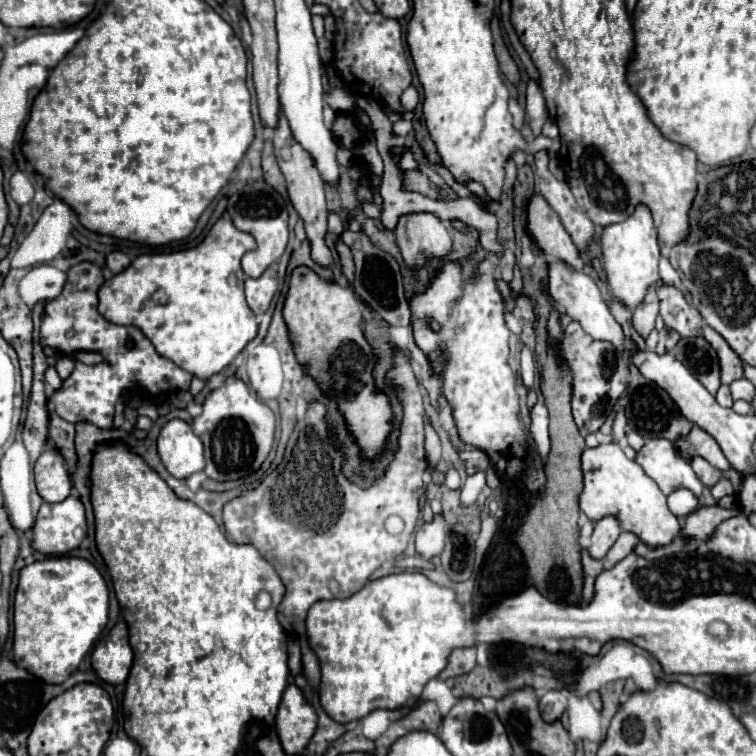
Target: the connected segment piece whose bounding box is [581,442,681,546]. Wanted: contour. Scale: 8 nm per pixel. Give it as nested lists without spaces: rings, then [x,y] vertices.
[[[615,442],[585,448],[581,454],[581,468],[585,478],[585,488],[581,492],[581,512],[585,512],[587,518],[601,520],[603,516],[613,514],[621,520],[623,530],[637,534],[649,546],[665,546],[681,532],[677,518],[667,508],[665,494],[635,460],[629,460],[623,454]]]

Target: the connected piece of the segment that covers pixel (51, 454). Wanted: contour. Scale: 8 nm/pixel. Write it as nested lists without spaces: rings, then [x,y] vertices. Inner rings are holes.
[[[45,450],[35,462],[35,484],[45,502],[63,502],[69,496],[69,472],[57,450]]]

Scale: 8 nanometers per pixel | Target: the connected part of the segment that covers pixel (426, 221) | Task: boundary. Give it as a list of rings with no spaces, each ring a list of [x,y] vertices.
[[[405,214],[395,226],[395,242],[411,268],[443,258],[451,250],[451,234],[435,214]]]

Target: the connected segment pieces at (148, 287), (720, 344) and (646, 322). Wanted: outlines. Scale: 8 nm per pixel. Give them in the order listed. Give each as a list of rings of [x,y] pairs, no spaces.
[[[223,216],[213,224],[209,236],[205,236],[205,240],[195,248],[171,254],[137,256],[127,270],[103,282],[103,286],[97,292],[97,310],[105,320],[113,324],[131,324],[141,328],[163,358],[169,358],[171,362],[179,364],[179,368],[187,370],[191,376],[207,380],[213,374],[227,368],[233,362],[233,358],[247,346],[247,342],[253,340],[257,334],[255,316],[245,302],[245,274],[241,270],[241,256],[251,248],[255,248],[255,238],[247,232],[237,230],[231,218]]]
[[[707,324],[701,326],[703,338],[713,346],[713,350],[719,356],[719,366],[721,366],[721,382],[723,384],[731,384],[737,378],[743,378],[743,362],[741,358],[731,350],[731,346],[725,342],[725,338],[721,334],[717,334],[713,328],[709,328]]]
[[[651,288],[645,300],[639,304],[639,308],[633,310],[633,328],[641,338],[647,338],[651,334],[651,330],[655,328],[657,314],[659,314],[659,298],[657,298],[657,290]]]

